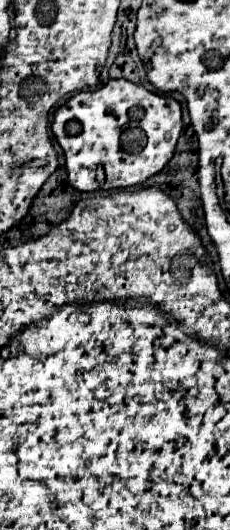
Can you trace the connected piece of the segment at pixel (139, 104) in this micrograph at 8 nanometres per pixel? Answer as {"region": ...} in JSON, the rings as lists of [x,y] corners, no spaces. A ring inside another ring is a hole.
{"region":[[[108,80],[96,92],[80,92],[56,110],[52,132],[66,156],[70,184],[80,192],[114,190],[142,184],[158,174],[174,156],[183,129],[180,102],[158,96],[130,80]],[[70,120],[82,124],[82,134],[68,136],[64,126]]]}

